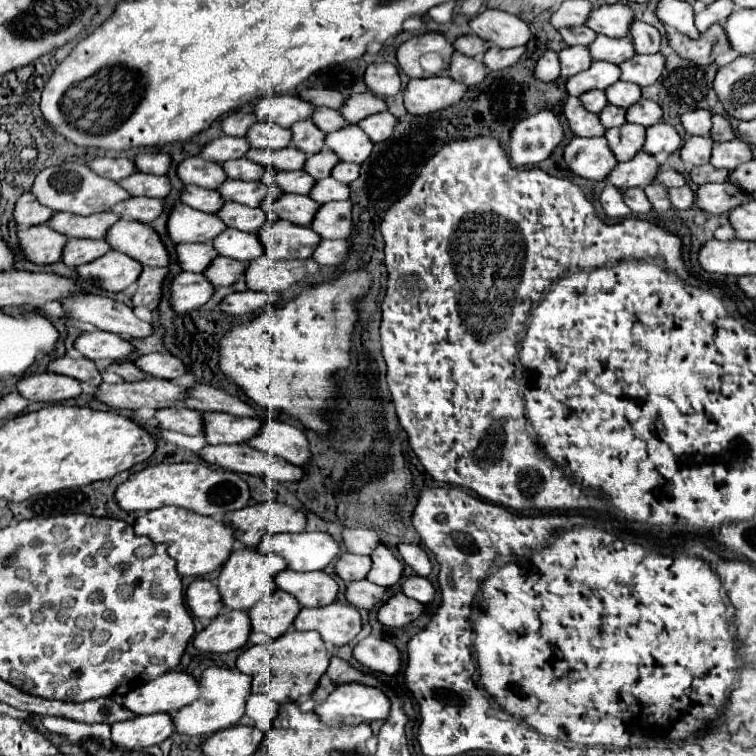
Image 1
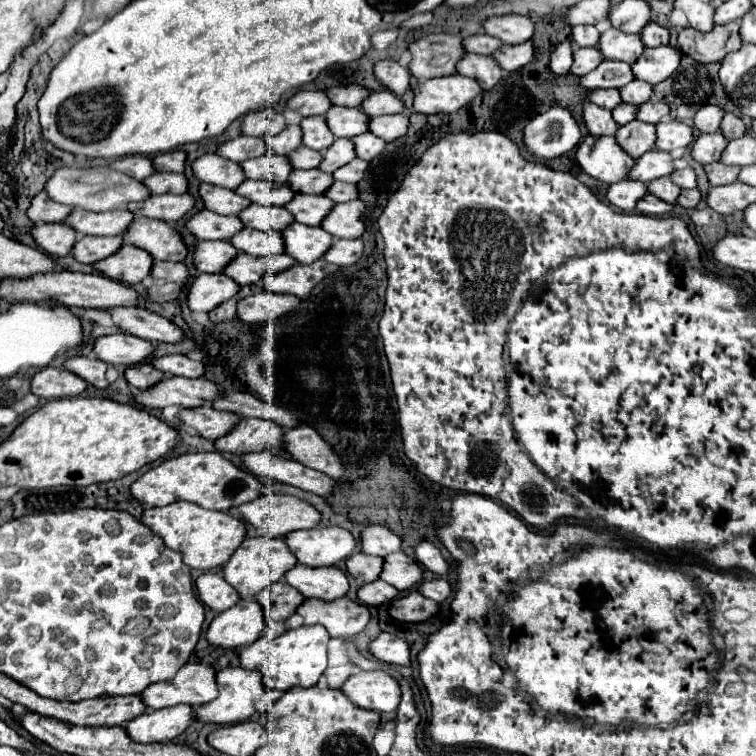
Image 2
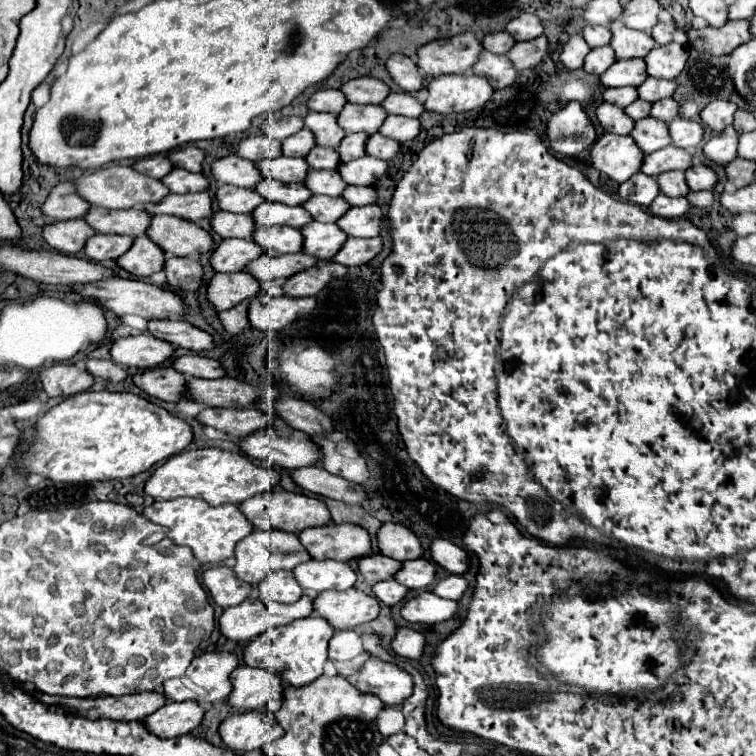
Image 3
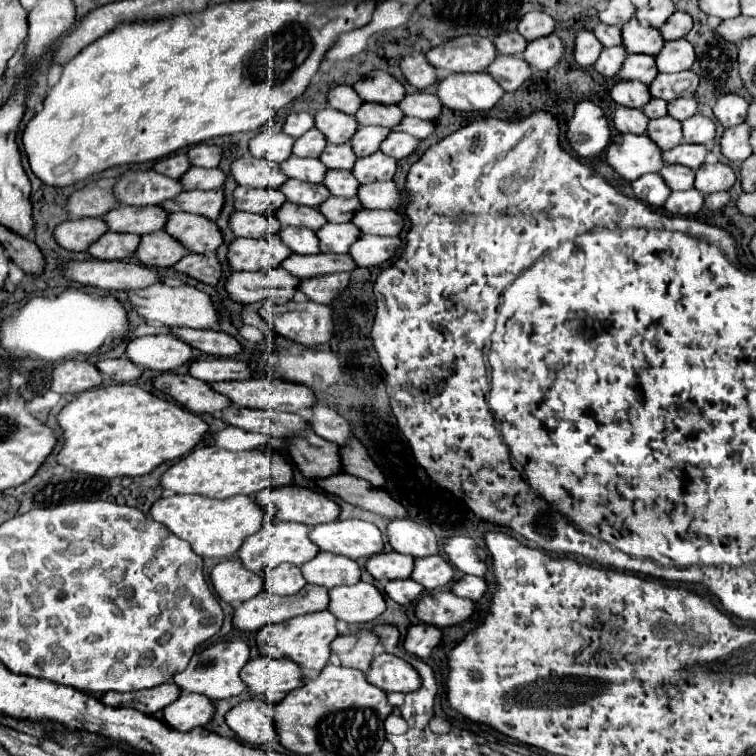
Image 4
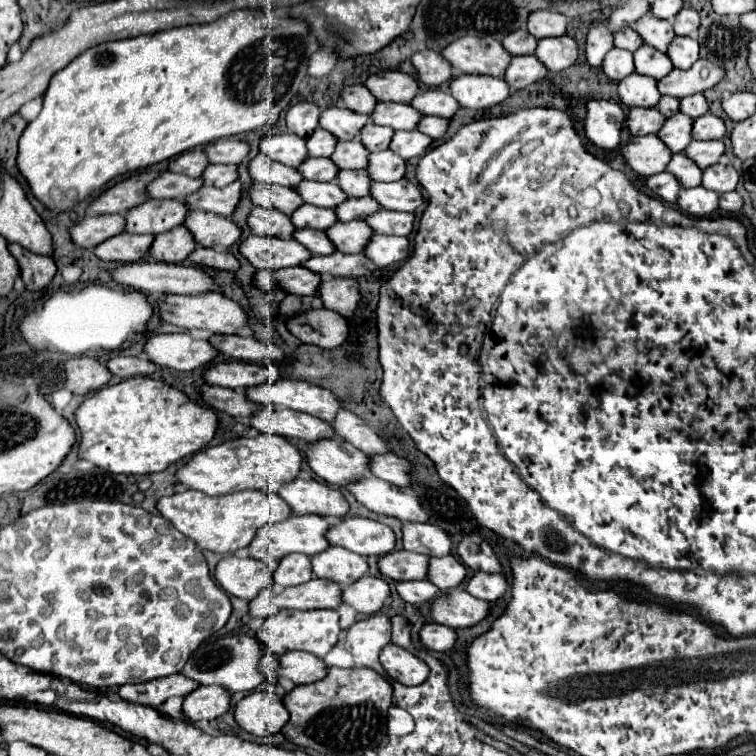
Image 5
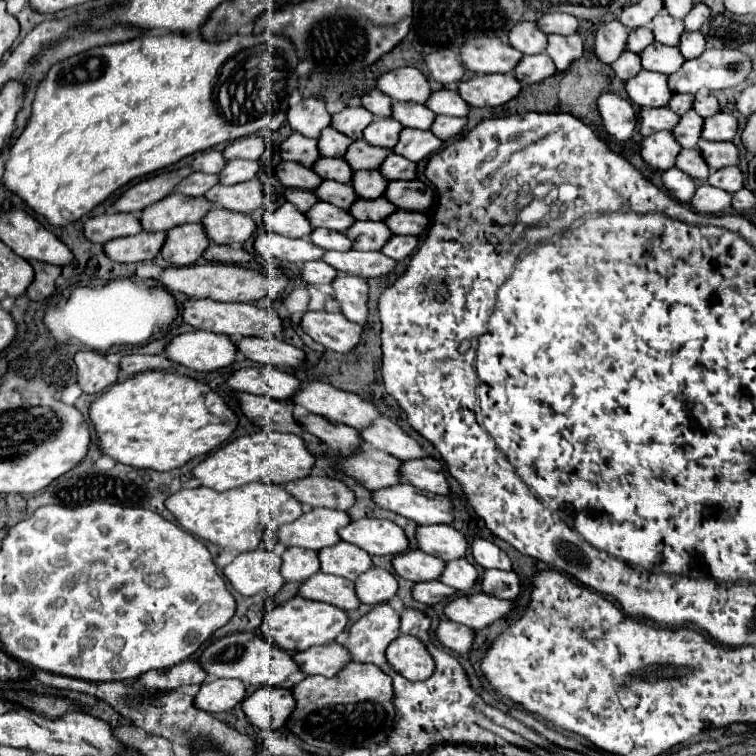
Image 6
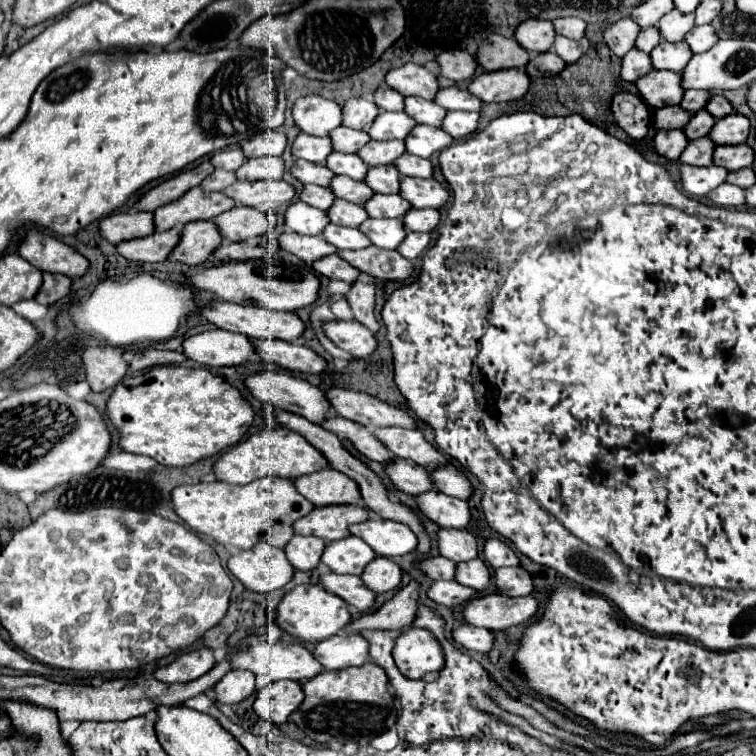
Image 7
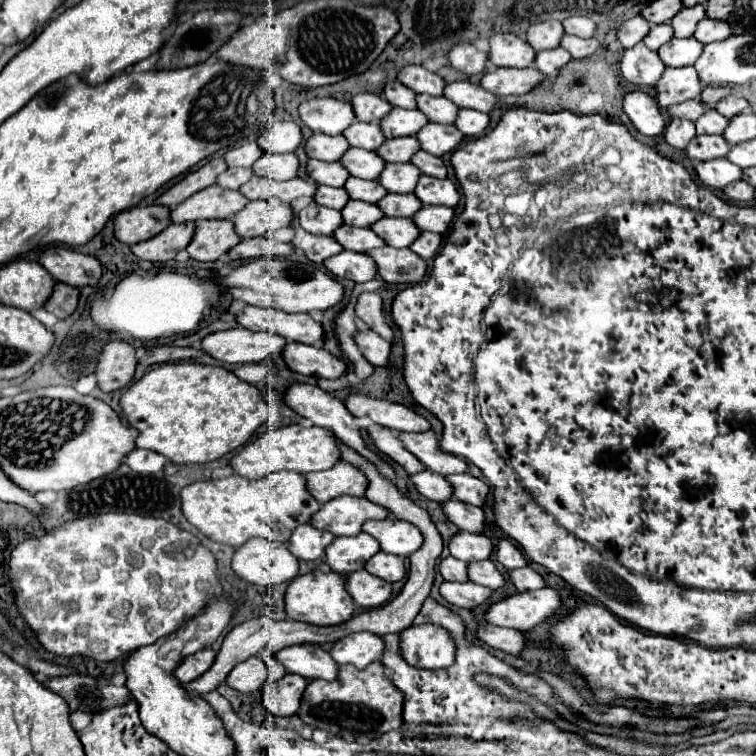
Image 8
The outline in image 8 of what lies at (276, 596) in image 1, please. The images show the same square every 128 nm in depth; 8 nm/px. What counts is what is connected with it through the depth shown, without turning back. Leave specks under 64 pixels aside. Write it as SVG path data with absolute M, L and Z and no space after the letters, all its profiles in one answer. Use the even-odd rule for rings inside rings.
M304 524L292 532L292 538L288 542L288 550L298 560L320 560L324 556L324 548L334 540L330 532L320 532L312 528L310 524Z

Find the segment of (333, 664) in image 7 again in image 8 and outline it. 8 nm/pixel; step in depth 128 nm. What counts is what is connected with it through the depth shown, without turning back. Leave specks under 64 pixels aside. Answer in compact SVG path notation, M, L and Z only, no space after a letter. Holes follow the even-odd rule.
M372 632L348 634L342 640L334 642L328 650L336 664L354 664L356 668L366 668L370 662L380 660L380 652L384 650L382 638Z

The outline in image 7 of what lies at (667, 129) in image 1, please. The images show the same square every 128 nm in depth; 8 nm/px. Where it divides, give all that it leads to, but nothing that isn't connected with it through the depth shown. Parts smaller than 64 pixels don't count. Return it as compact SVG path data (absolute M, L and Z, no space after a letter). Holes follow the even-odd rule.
M732 112L712 126L708 138L714 144L742 144L748 138L750 132L750 120Z

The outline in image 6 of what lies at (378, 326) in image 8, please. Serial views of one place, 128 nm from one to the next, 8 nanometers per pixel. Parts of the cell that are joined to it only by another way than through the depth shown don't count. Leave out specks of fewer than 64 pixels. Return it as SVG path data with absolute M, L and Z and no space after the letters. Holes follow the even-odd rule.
M338 274L336 280L332 280L332 290L336 302L340 304L340 312L356 324L366 324L366 316L368 316L366 280L360 276Z

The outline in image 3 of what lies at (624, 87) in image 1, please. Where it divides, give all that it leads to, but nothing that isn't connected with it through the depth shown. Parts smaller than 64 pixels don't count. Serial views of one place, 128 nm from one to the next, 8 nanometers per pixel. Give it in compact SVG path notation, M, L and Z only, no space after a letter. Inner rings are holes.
M646 78L638 88L638 98L646 102L656 102L662 98L670 98L676 90L674 80L656 80L656 78Z

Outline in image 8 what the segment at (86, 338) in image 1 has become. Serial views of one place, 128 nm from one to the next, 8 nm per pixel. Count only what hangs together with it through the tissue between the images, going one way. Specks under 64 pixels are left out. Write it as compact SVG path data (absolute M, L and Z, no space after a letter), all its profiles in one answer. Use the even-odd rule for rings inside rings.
M232 328L212 332L202 338L202 350L214 360L228 364L262 362L268 356L280 356L286 340L270 332L248 332L246 328Z

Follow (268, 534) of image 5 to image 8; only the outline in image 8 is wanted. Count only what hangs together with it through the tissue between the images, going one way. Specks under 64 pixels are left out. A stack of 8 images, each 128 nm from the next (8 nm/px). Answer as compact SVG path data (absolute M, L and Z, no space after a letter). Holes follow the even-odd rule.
M340 496L322 504L322 508L310 518L310 524L334 536L356 536L366 520L382 520L386 516L388 512L384 512L384 508L376 508L370 500Z

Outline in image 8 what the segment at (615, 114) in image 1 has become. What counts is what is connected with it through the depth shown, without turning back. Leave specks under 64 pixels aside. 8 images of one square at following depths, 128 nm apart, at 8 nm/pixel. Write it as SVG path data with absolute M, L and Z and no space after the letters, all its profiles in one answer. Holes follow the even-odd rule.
M704 86L698 100L700 100L702 104L706 104L706 106L712 108L720 98L724 98L724 96L728 96L728 94L732 94L730 88L722 88L722 86Z

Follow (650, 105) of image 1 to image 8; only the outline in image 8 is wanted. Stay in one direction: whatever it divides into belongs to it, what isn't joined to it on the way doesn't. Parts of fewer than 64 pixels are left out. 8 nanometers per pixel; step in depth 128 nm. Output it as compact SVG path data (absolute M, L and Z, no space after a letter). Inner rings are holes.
M728 94L726 98L722 98L722 100L714 106L714 110L720 112L722 116L726 116L726 118L732 118L732 116L736 116L738 112L744 112L746 108L748 108L748 102L746 102L744 98L734 96L734 94Z

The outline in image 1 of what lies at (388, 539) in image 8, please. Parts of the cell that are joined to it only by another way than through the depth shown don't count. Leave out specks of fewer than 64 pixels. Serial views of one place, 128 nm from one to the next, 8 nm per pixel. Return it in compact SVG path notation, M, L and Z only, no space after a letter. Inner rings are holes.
M324 532L270 534L258 544L260 554L282 556L290 570L308 572L326 568L340 552L338 542Z

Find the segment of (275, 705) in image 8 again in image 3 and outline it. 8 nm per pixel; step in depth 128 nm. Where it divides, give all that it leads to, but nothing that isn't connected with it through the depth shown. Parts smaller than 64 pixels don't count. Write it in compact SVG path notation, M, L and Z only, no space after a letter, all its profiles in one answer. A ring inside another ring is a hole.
M266 710L232 714L220 724L218 732L222 742L234 752L250 752L282 736L282 728L274 724Z

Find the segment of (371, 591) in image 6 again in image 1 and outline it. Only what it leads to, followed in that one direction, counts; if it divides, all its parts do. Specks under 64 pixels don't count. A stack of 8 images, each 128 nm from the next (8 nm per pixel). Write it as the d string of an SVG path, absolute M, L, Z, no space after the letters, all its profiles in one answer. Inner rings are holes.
M334 602L324 608L302 608L294 620L300 632L314 630L328 646L344 646L362 628L360 614L346 602Z

